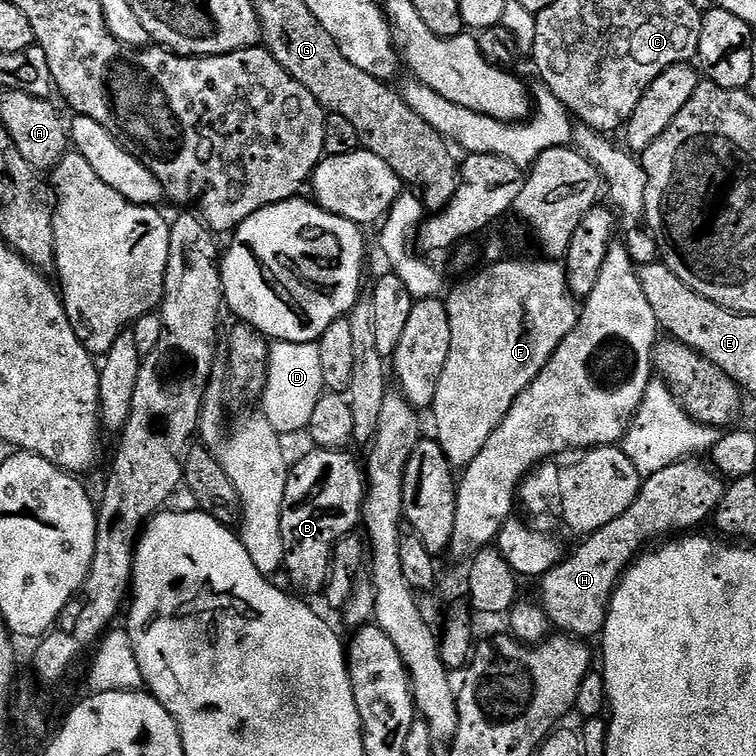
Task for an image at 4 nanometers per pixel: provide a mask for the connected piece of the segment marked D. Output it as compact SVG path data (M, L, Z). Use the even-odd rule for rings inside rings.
M275 341L268 350L268 377L262 397L262 415L279 434L301 432L307 429L310 417L326 389L322 382L322 362L318 343Z

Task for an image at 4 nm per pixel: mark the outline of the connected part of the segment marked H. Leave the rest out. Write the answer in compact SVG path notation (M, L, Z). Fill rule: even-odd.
M700 458L679 460L674 466L666 466L666 470L658 470L658 474L643 477L638 498L634 498L634 506L626 514L618 514L614 522L606 522L606 526L585 535L573 552L571 549L558 566L542 577L538 600L553 629L573 638L599 637L604 631L612 593L632 561L649 546L673 534L699 529L696 527L715 513L726 484L711 463L702 461Z

